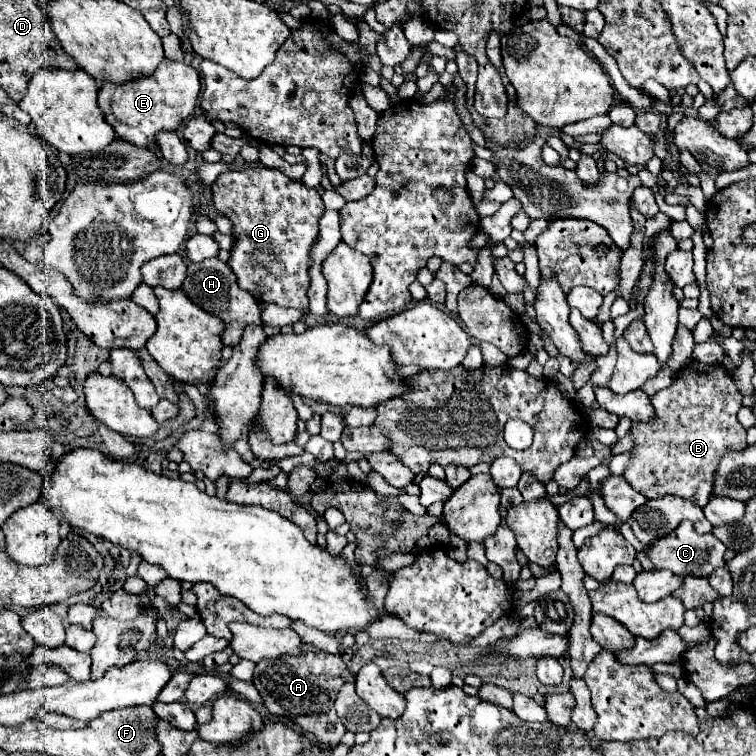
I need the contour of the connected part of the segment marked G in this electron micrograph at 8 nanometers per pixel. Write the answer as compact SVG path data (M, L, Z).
M278 169L228 171L214 185L214 207L234 223L236 245L228 265L238 277L238 285L250 291L260 303L300 307L308 313L308 245L316 241L316 225L324 213L316 189L286 177Z

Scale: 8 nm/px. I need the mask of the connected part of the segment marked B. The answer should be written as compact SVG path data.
M694 361L690 367L676 373L670 387L658 391L652 397L652 405L656 409L656 421L652 421L652 425L636 423L640 427L638 431L634 431L634 423L630 427L634 447L628 451L630 463L624 471L626 481L648 499L664 497L670 493L676 497L684 497L698 507L706 507L712 497L712 481L720 457L728 451L740 451L746 447L746 429L736 419L738 409L742 407L742 393L738 391L732 375L728 375L722 365Z

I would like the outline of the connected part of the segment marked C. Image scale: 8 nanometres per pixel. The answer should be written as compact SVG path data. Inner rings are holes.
M682 521L676 531L672 531L668 537L652 543L646 549L646 555L652 559L656 569L668 569L674 575L686 577L686 575L696 575L696 577L710 577L714 569L724 567L724 553L726 553L726 545L716 539L712 533L704 533L700 535L692 521Z

